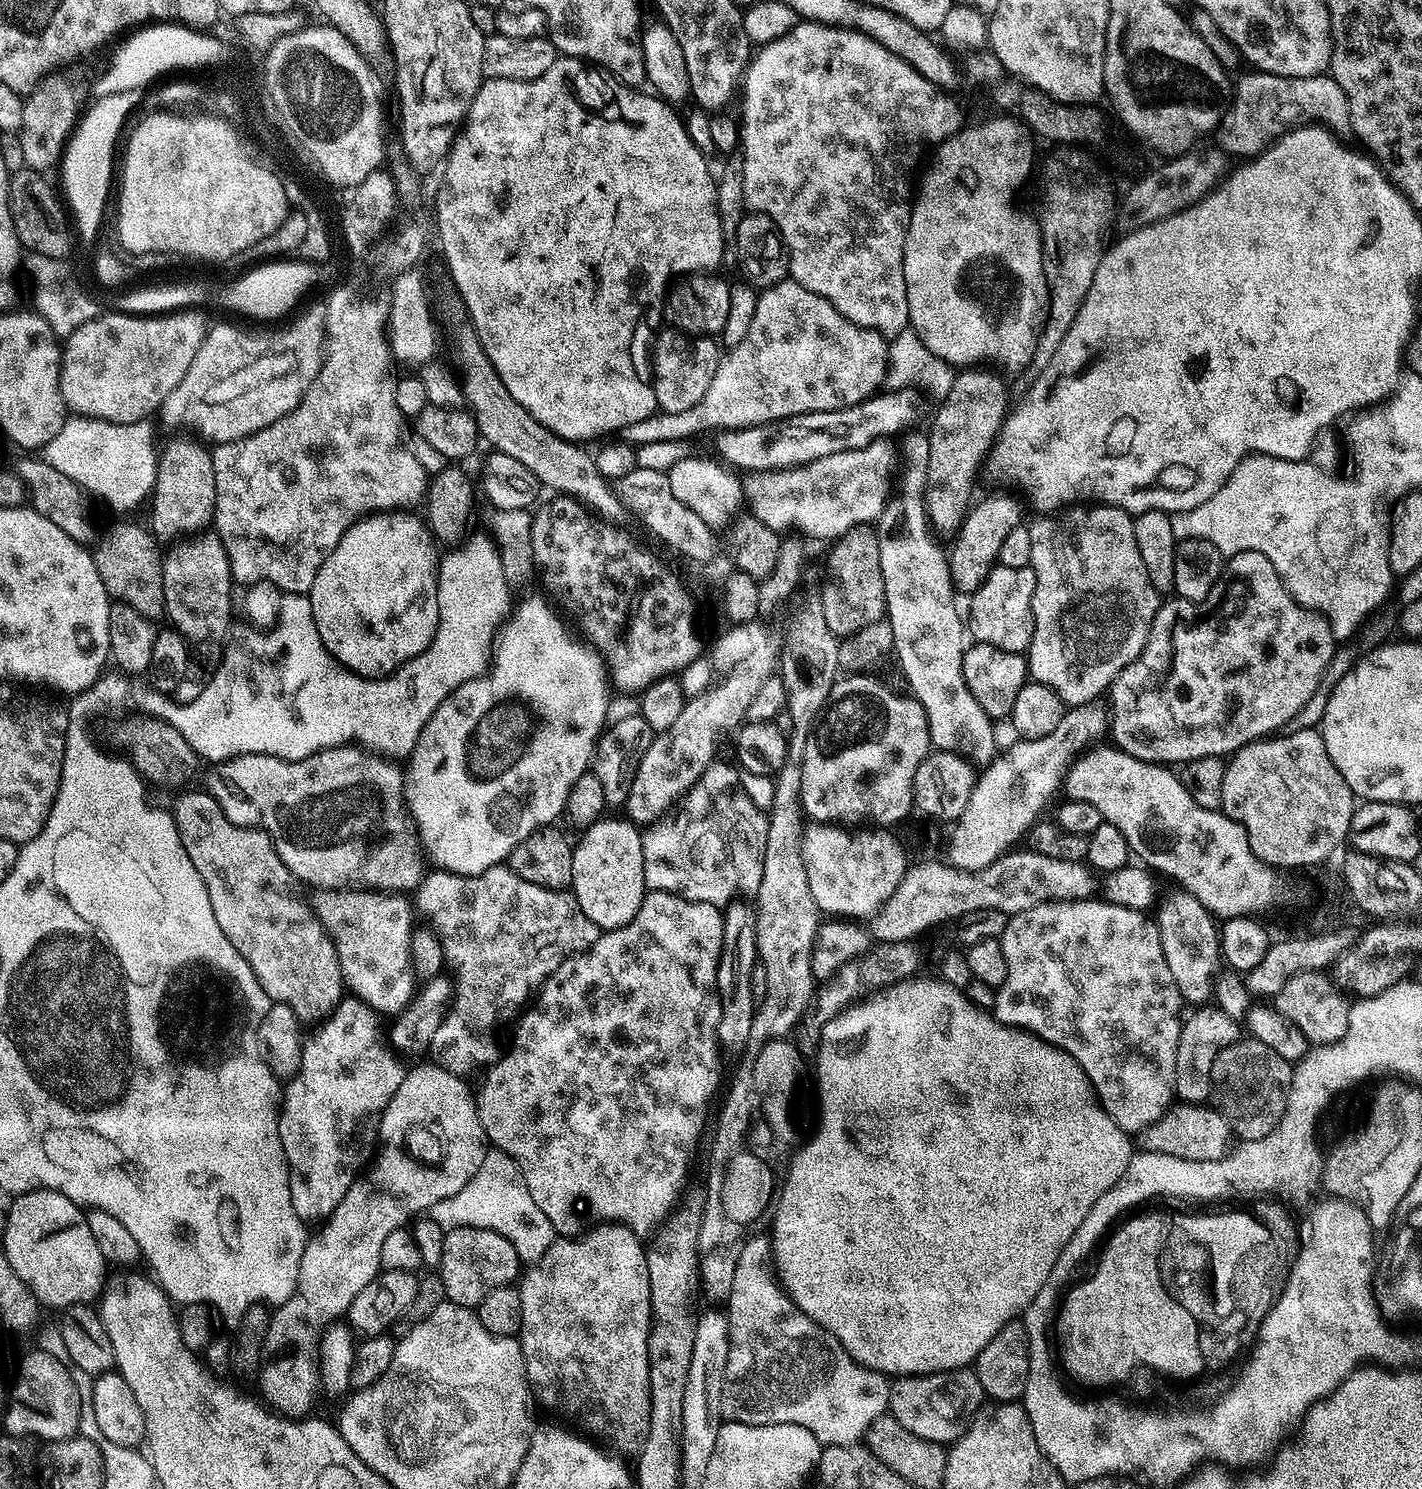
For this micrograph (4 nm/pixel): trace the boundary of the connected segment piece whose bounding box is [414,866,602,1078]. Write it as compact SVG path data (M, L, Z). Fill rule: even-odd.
M497 866L473 876L429 871L414 889L414 908L428 919L425 920L427 927L439 938L444 963L454 985L450 1007L432 1039L430 1056L435 1063L463 1078L470 1077L475 1068L487 1069L500 1059L502 1047L496 1037L500 1024L515 1021L533 999L534 990L558 970L560 963L578 952L586 952L602 931L582 914L582 906L578 906L571 891L550 892L542 886L534 886L534 882L518 878L507 866Z

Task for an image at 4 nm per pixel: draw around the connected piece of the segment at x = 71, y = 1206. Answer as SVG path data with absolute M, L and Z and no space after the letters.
M41 1188L36 1192L21 1192L15 1197L16 1200L8 1208L8 1221L4 1224L4 1248L2 1255L8 1259L10 1266L14 1266L14 1274L18 1274L18 1278L22 1278L22 1282L26 1282L26 1286L30 1286L30 1290L36 1295L37 1300L45 1309L56 1308L55 1310L63 1310L69 1308L71 1304L92 1304L103 1293L106 1283L106 1261L102 1258L102 1250L98 1250L98 1242L94 1238L94 1234L90 1234L90 1226L85 1209L81 1205L76 1204L71 1195L62 1192L50 1192L46 1188Z

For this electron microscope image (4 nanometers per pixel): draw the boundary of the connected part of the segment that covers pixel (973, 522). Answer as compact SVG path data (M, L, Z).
M988 496L985 500L978 500L969 507L968 514L954 537L956 545L953 546L952 552L950 548L947 553L952 586L960 594L971 594L979 590L982 582L986 582L993 568L997 567L998 546L1002 546L1010 530L1021 527L1022 524L1019 499L1016 501L1008 496Z

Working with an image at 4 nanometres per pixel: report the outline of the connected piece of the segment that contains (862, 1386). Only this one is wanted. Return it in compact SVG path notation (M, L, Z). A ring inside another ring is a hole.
M749 1235L745 1239L744 1245L742 1246L742 1254L738 1254L738 1266L734 1269L734 1283L730 1286L730 1294L726 1301L726 1315L728 1317L730 1352L726 1358L726 1374L722 1382L720 1402L718 1405L719 1415L725 1421L733 1424L793 1424L794 1426L802 1426L806 1430L810 1430L810 1434L814 1434L814 1438L818 1438L821 1446L827 1446L830 1444L861 1443L864 1439L865 1432L868 1431L868 1427L878 1417L888 1412L890 1390L892 1389L889 1377L885 1376L882 1372L875 1372L866 1366L862 1366L840 1345L838 1338L834 1338L832 1332L828 1332L822 1326L818 1326L802 1310L798 1310L795 1302L780 1287L773 1269L770 1267L770 1240L767 1235Z

